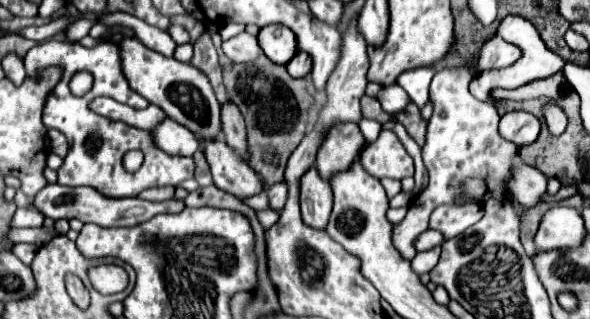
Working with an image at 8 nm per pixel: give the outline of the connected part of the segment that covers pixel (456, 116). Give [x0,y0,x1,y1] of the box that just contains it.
[394,35,524,259]

